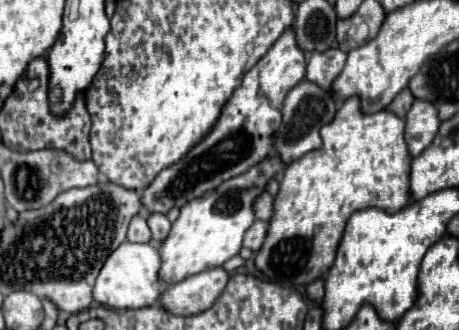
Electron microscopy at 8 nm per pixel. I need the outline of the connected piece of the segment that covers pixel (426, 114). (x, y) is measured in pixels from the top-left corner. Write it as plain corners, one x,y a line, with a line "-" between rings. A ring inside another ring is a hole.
414,100
404,122
406,122
406,128
404,128
406,146
408,146
410,156
414,158
424,148
428,148
432,144
432,140
440,128
438,112
432,104
422,102
422,100

